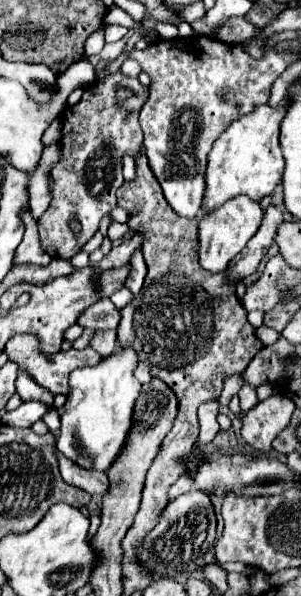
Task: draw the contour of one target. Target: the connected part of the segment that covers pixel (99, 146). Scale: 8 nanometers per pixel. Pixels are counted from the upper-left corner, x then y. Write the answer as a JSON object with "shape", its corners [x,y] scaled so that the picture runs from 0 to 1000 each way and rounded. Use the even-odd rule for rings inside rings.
{"shape":[[[399,116],[346,129],[346,136],[306,139],[279,149],[272,166],[252,176],[226,176],[206,193],[199,267],[173,280],[179,320],[159,354],[126,367],[126,391],[140,418],[193,435],[246,431],[266,414],[326,388],[332,367],[385,347],[385,320],[412,307],[405,267],[412,260],[452,260],[472,250],[472,216],[458,210],[458,186],[498,159],[492,143],[472,143],[452,129],[412,126]],[[385,143],[425,143],[445,163],[419,176],[365,176],[365,156]],[[233,361],[259,361],[272,371],[272,391],[233,404]]]}

